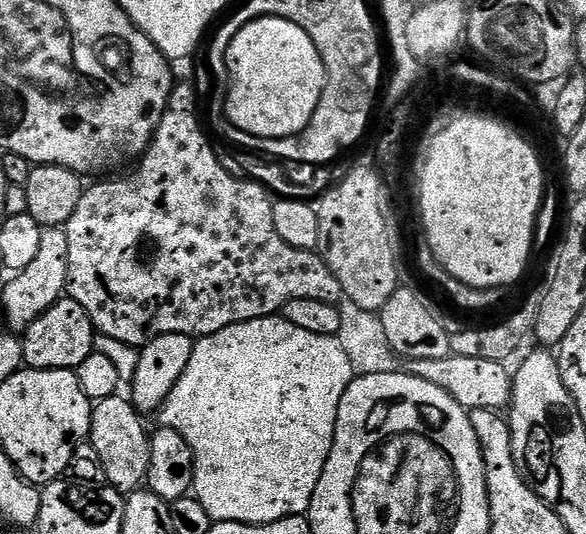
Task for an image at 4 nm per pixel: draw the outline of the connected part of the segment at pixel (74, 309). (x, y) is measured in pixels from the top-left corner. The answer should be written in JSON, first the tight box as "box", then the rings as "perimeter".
{"box":[21,300,95,370],"perimeter":[[[56,300],[33,324],[24,329],[21,358],[24,367],[39,370],[76,370],[95,351],[95,329],[89,315],[74,300]]]}

